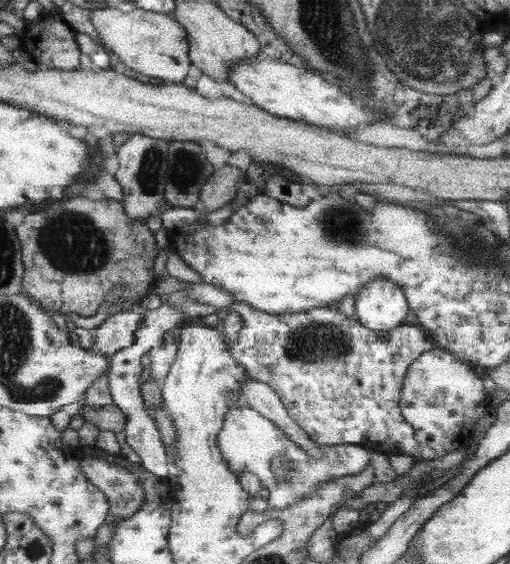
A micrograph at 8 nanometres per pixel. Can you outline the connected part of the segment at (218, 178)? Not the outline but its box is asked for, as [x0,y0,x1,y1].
[199,164,247,213]

